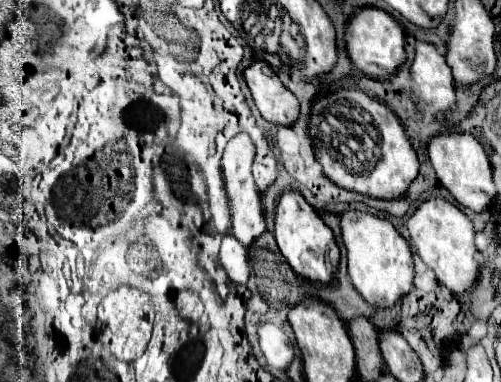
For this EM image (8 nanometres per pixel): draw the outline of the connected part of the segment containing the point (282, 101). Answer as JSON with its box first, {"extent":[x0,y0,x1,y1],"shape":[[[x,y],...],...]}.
{"extent":[244,59,298,125],"shape":[[[258,59],[248,65],[244,69],[244,81],[266,121],[292,125],[298,119],[298,99],[278,81],[278,75],[268,63]]]}

